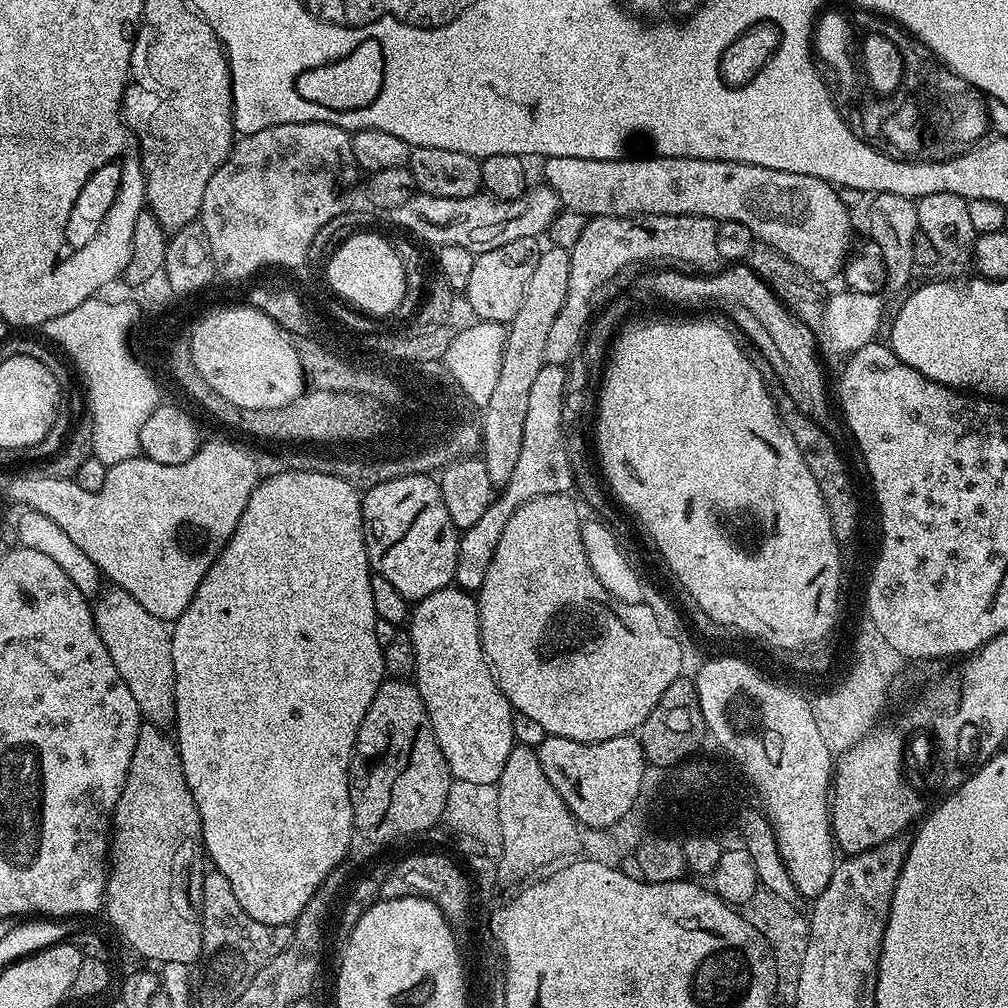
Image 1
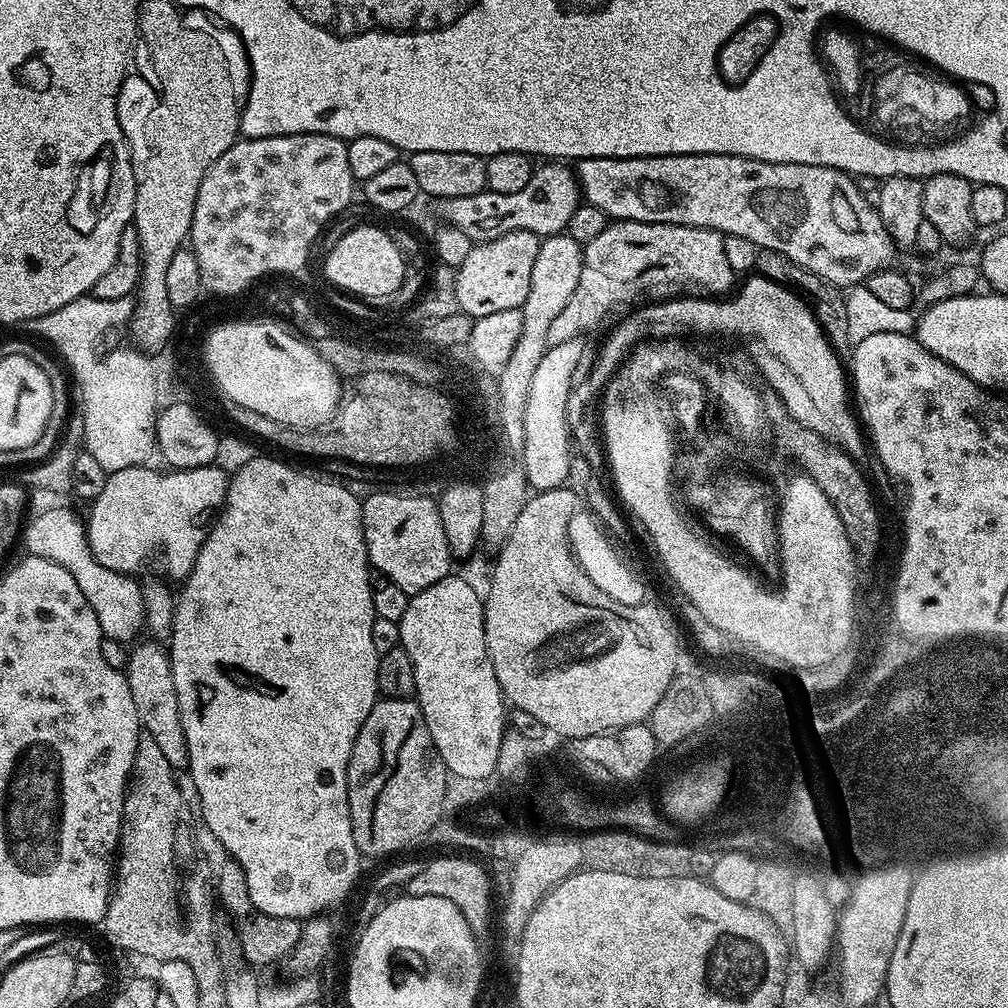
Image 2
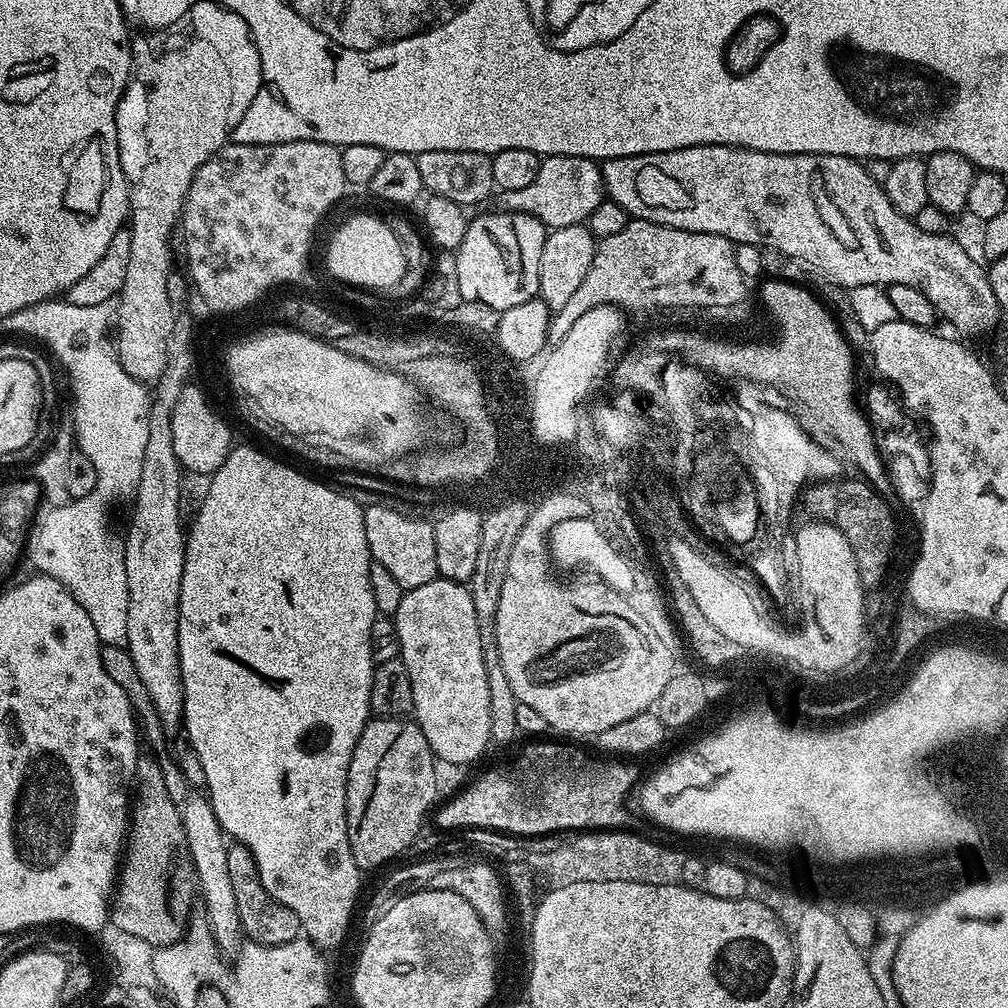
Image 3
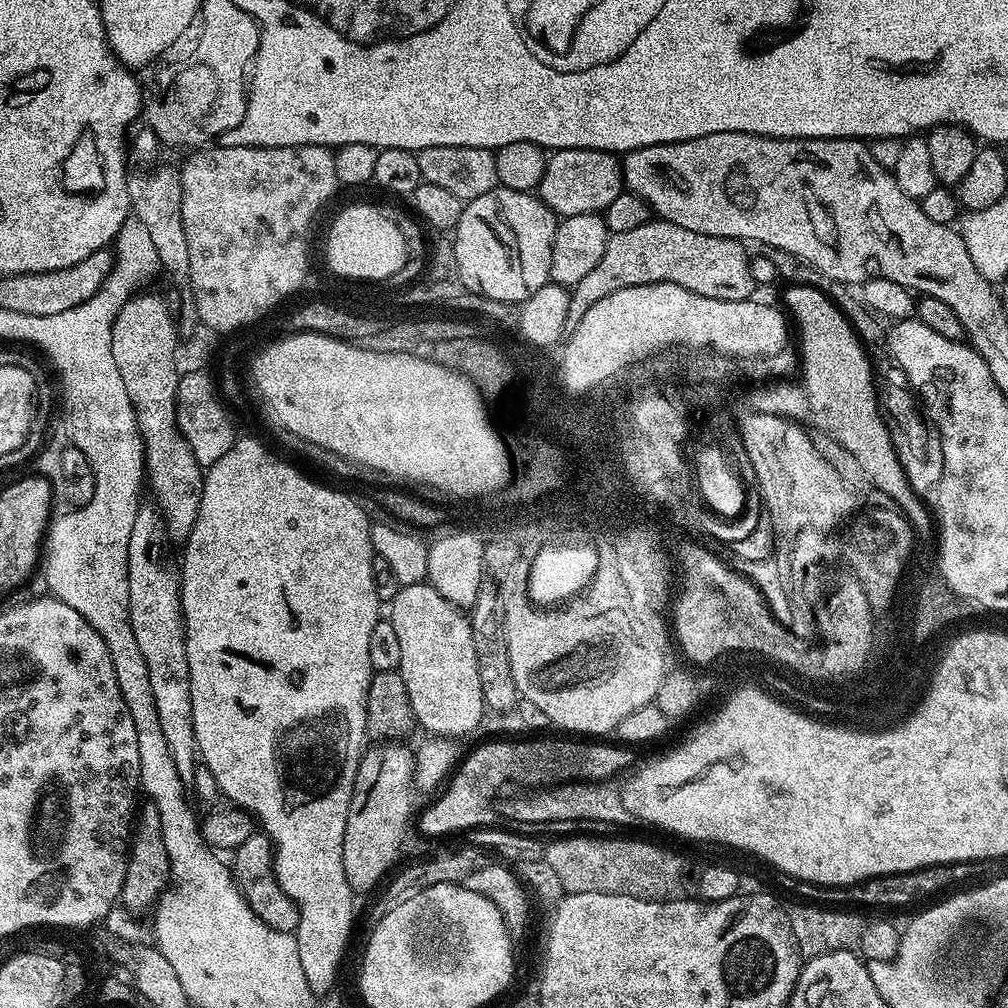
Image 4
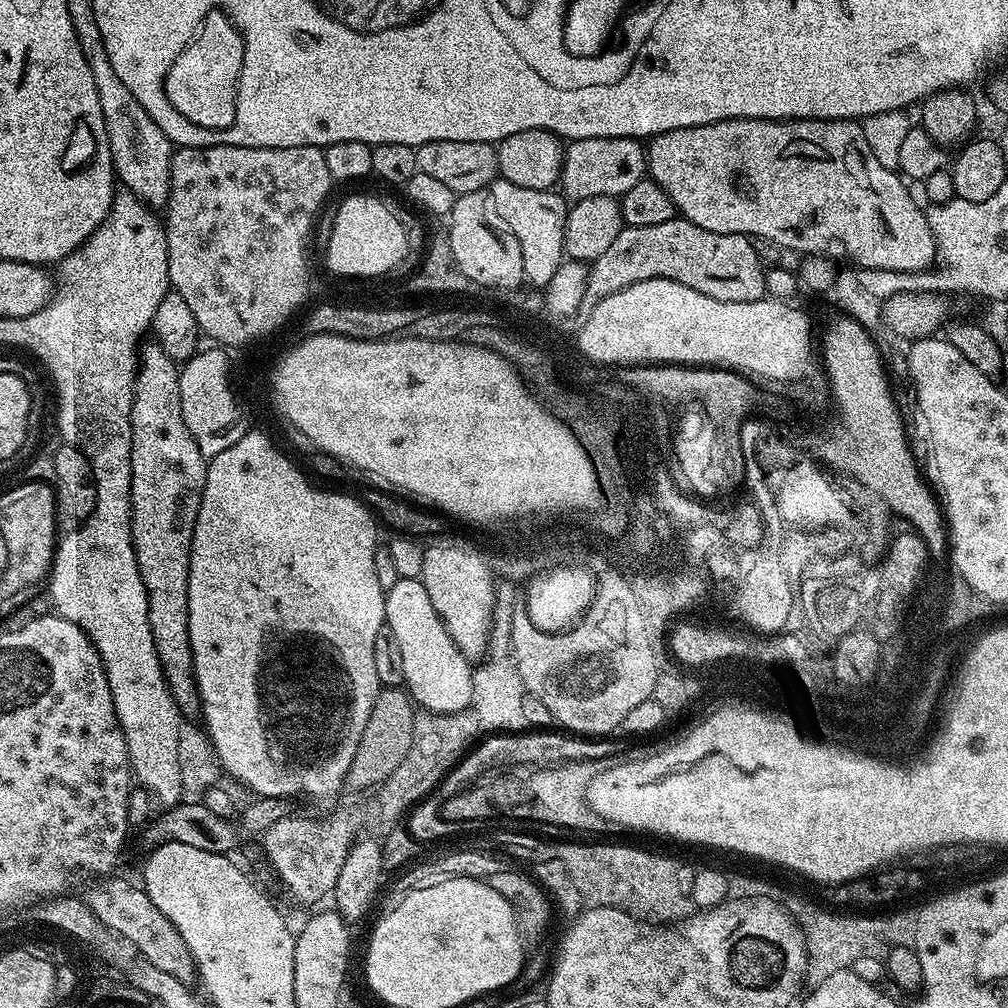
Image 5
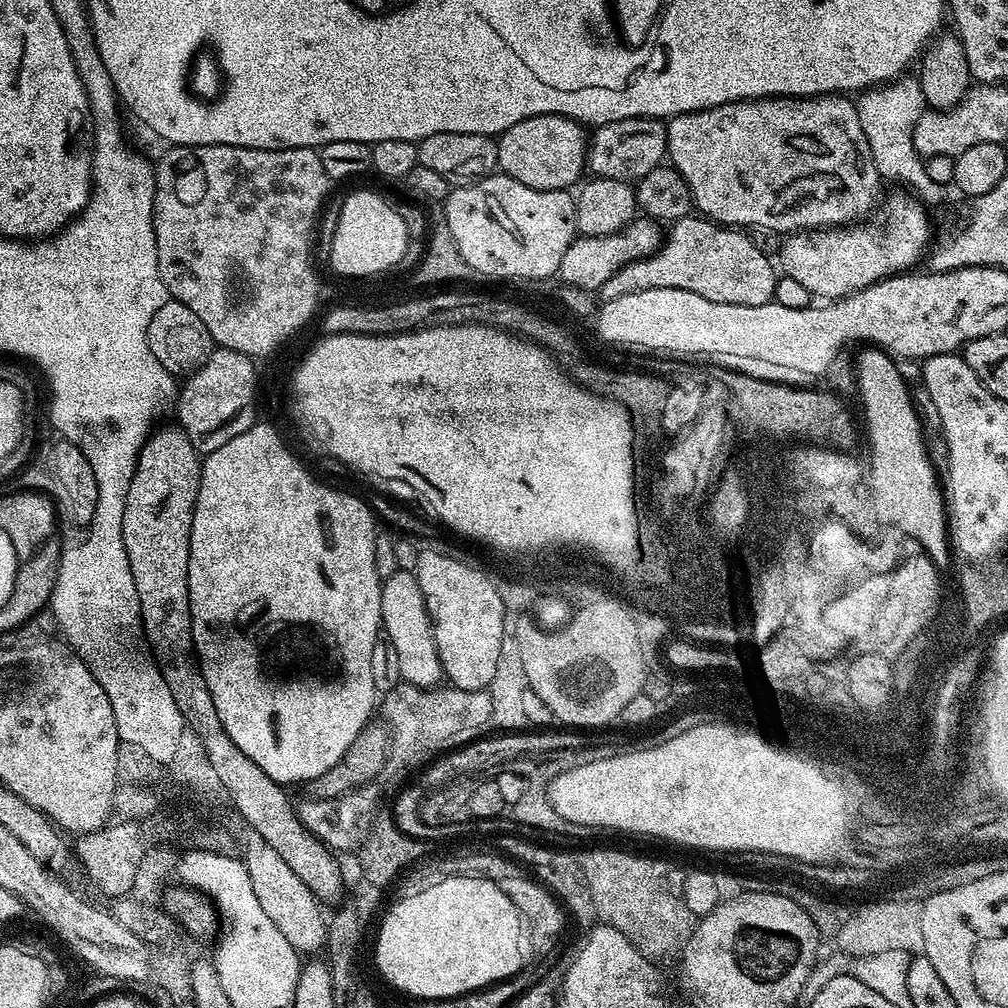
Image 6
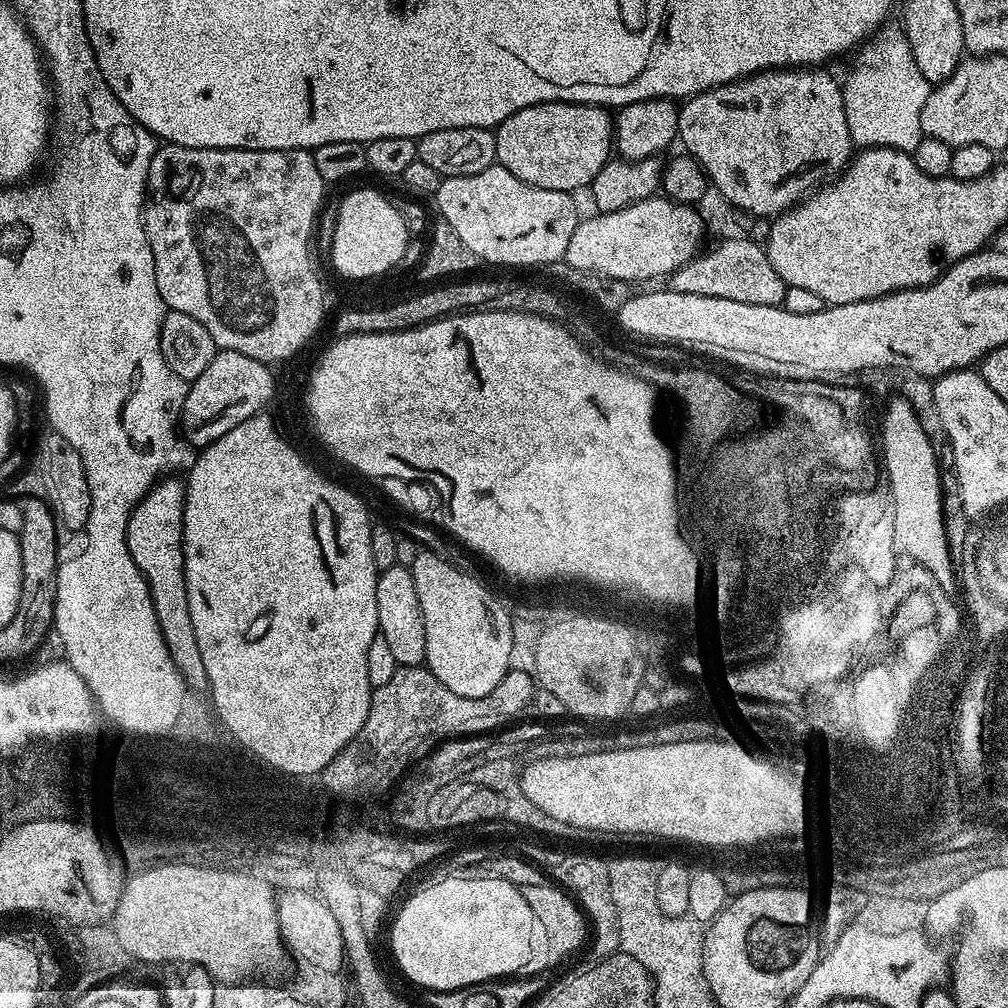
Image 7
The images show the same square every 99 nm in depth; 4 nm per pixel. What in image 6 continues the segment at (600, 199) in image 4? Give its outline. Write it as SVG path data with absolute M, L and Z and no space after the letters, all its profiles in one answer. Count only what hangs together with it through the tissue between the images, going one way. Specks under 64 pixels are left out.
M624 118L622 122L599 125L591 133L586 168L592 176L635 182L665 163L668 155L668 126L663 120Z

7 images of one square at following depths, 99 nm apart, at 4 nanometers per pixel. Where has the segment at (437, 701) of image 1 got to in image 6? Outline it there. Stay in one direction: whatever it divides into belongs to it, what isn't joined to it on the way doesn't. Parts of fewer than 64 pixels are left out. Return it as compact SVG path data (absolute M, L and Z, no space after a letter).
M396 571L383 577L380 593L382 610L380 623L383 635L398 653L398 670L401 681L414 687L435 689L444 676L444 667L438 658L438 646L432 633L432 619L428 617L428 607L424 604L422 590L416 581L415 572Z

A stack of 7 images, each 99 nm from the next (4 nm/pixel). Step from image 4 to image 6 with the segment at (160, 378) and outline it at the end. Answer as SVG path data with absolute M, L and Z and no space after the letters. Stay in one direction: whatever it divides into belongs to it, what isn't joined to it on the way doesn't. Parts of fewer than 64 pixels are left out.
M157 427L136 456L134 478L126 494L126 510L122 510L122 546L126 550L126 558L130 562L130 574L134 578L138 594L144 638L185 724L190 721L190 714L196 714L196 710L204 708L202 702L204 698L210 702L210 706L214 706L214 700L206 686L205 676L201 674L199 660L196 657L188 593L190 526L194 522L194 506L198 502L201 463L201 453L197 452L183 428Z

